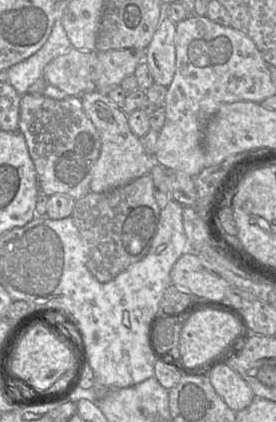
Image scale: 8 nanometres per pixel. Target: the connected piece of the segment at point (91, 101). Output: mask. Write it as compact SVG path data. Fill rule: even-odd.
M87 91L80 99L86 116L96 127L101 139L100 154L93 167L90 192L103 193L149 174L155 164L154 155L146 153L141 138L128 125L128 115L109 99L106 91Z

